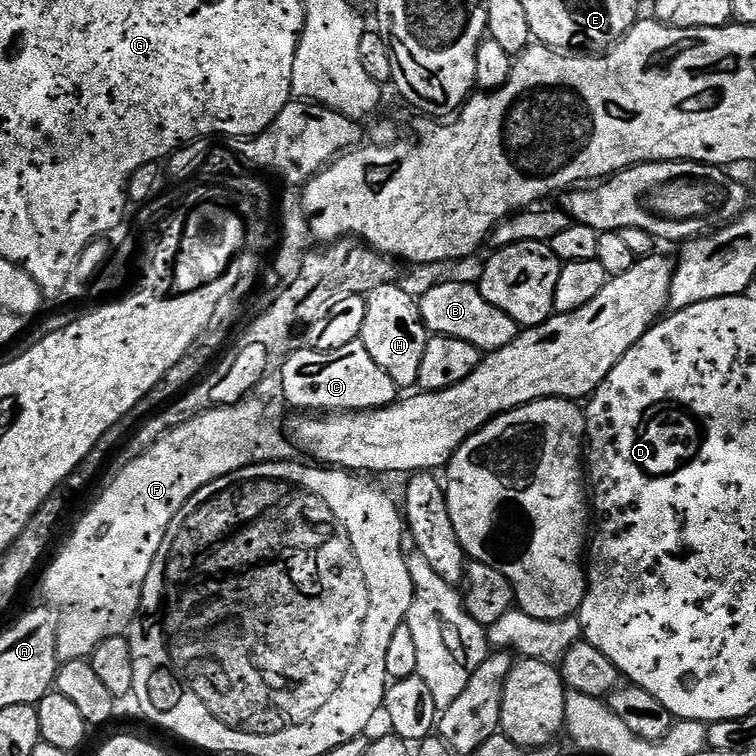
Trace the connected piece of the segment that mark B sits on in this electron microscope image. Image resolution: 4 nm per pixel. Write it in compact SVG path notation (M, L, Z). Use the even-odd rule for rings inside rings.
M448 280L445 284L436 284L425 296L419 297L420 313L429 333L438 336L458 338L462 342L470 342L482 354L502 350L502 346L510 346L514 338L520 335L520 325L510 318L498 306L486 302L482 298L479 287L475 283L463 284L460 280Z

